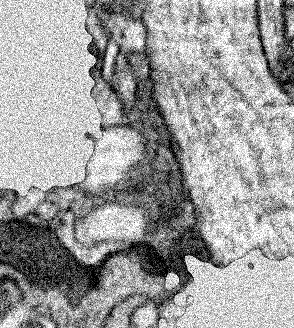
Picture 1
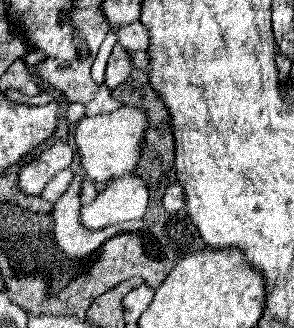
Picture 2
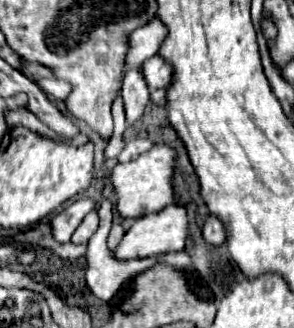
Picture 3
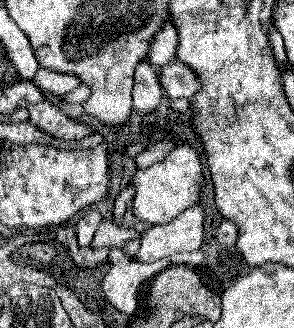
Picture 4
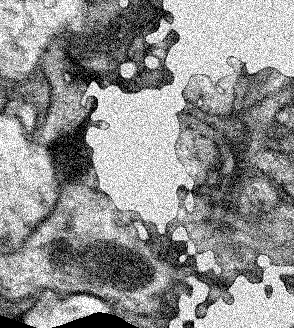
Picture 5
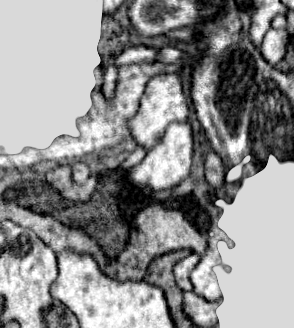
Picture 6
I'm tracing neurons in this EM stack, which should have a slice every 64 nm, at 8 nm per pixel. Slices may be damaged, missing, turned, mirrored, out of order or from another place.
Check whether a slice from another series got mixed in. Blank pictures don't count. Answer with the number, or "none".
none

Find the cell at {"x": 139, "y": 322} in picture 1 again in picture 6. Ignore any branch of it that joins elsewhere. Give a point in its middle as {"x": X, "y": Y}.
{"x": 181, "y": 270}

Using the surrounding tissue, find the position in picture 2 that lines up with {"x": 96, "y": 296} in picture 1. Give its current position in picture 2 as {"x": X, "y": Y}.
{"x": 76, "y": 287}

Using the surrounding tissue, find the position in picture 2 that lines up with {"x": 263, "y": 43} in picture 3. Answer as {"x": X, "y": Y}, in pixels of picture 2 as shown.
{"x": 275, "y": 11}

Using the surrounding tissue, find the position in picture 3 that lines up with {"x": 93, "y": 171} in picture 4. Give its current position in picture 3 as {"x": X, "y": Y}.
{"x": 87, "y": 168}

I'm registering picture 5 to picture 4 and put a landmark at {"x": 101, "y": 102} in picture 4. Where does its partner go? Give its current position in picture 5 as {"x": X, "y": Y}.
{"x": 267, "y": 114}

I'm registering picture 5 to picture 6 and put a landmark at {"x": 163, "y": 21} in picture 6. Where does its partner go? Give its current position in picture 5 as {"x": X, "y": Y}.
{"x": 247, "y": 205}

